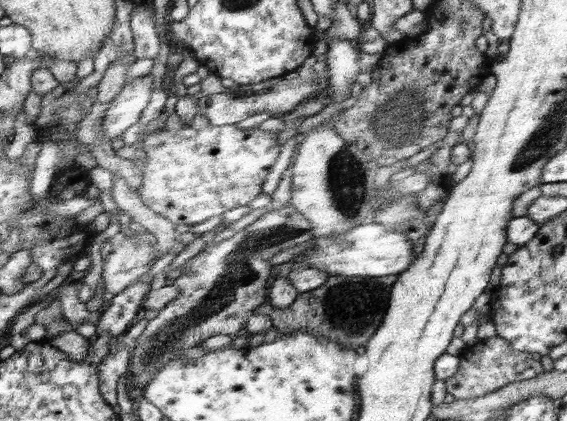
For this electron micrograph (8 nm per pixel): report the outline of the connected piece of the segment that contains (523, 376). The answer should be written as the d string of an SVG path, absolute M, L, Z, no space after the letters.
M494 336L467 346L460 354L460 364L454 376L447 378L447 392L459 400L475 400L504 389L508 384L521 383L543 373L542 363L534 360L532 353L520 352L509 341Z

